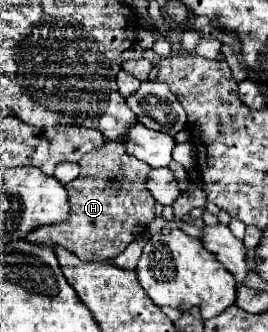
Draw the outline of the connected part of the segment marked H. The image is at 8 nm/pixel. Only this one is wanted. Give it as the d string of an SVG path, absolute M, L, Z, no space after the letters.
M112 140L82 156L78 164L80 176L66 184L70 196L68 218L54 226L36 228L26 240L46 246L50 246L50 242L60 244L82 260L112 260L136 236L144 234L156 216L156 200L146 188L146 172L150 172L150 166L134 160L134 156L126 156L126 146Z

